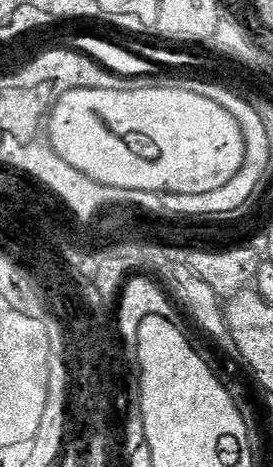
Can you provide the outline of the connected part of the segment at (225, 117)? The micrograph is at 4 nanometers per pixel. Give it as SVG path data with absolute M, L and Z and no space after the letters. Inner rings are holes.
M74 88L57 98L51 112L46 120L46 134L48 142L58 153L60 161L68 162L76 171L81 171L85 180L101 187L117 187L125 193L130 191L154 191L166 193L209 193L219 189L226 184L239 169L242 168L246 149L244 148L243 131L238 121L222 105L218 105L210 97L202 97L196 93L187 92L184 89L137 89L121 90L106 88Z

